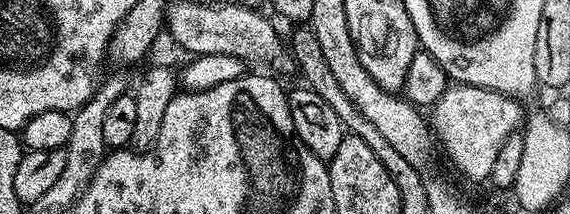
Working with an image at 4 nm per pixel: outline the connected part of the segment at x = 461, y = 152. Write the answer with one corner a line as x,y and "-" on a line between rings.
448,85
443,95
436,100
429,114
434,133
447,145
455,166
467,178
486,183
493,172
497,152
510,134
524,125
525,113
510,94
486,90
480,86

